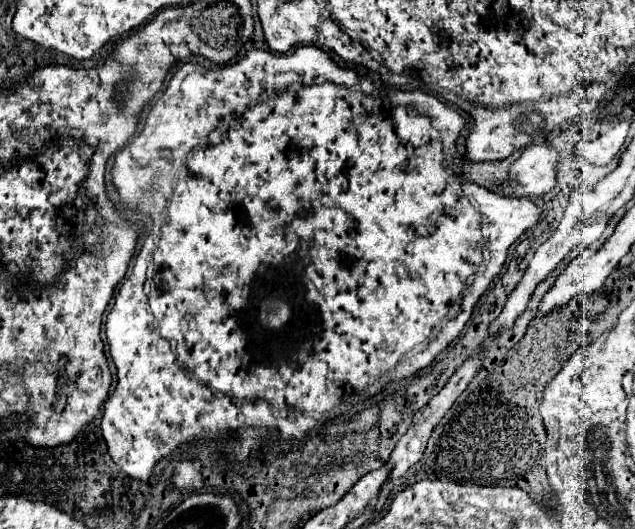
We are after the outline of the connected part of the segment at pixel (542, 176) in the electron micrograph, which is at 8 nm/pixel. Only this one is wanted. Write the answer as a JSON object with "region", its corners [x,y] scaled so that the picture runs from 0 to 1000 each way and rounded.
{"region":[[[835,274],[819,301],[813,301],[813,308],[803,316],[803,335],[809,331],[809,346],[816,353],[806,353],[809,365],[816,372],[850,372],[860,369],[863,361],[869,361],[876,353],[879,342],[879,285],[866,274]]]}

